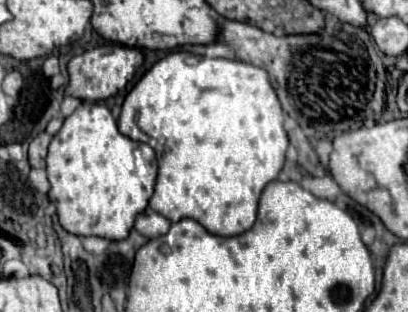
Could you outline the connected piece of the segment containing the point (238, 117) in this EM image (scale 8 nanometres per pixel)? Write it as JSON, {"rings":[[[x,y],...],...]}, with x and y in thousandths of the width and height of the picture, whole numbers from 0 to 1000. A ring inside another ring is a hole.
{"rings":[[[424,167],[375,205],[311,301],[292,372],[292,417],[331,455],[365,462],[385,494],[390,564],[380,622],[365,641],[365,660],[380,679],[419,712],[439,712],[444,699],[483,705],[527,756],[581,756],[620,724],[645,603],[679,577],[679,558],[699,526],[708,449],[694,410],[694,353],[645,218],[586,192],[502,179],[488,179],[488,199],[463,212],[453,186],[453,167]]]}

